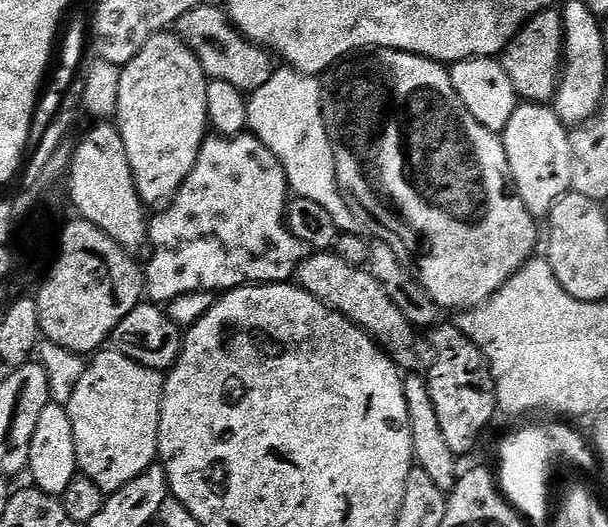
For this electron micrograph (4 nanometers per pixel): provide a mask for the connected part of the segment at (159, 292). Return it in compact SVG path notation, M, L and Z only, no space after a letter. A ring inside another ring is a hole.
M242 132L230 136L207 136L203 139L202 146L199 147L199 155L196 156L195 163L191 171L187 173L187 178L179 185L179 190L175 192L169 201L162 207L159 215L152 217L149 222L149 251L151 259L145 262L145 294L152 303L165 304L178 294L197 294L200 292L226 292L235 289L237 286L248 284L262 284L264 282L287 282L294 275L295 269L305 257L305 247L297 236L287 226L285 213L289 201L289 187L287 177L273 152L261 144L255 135L250 132Z

